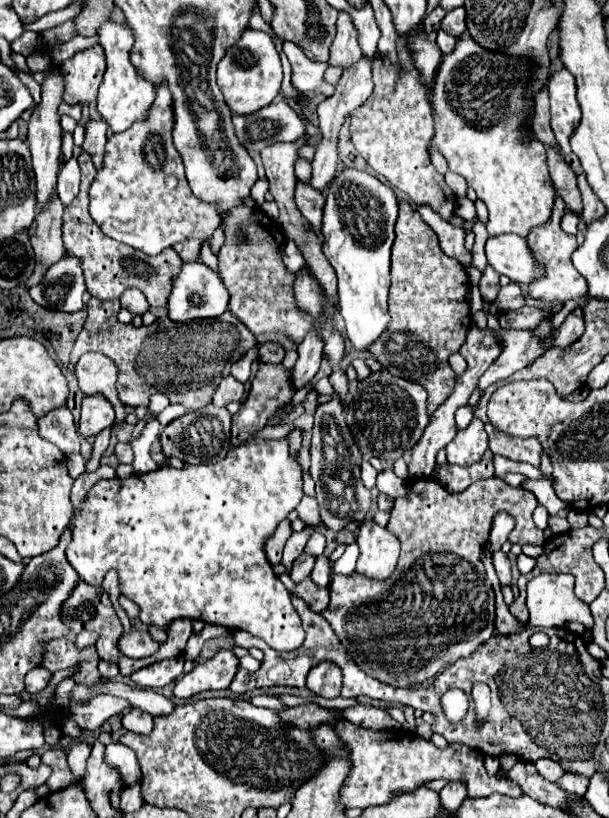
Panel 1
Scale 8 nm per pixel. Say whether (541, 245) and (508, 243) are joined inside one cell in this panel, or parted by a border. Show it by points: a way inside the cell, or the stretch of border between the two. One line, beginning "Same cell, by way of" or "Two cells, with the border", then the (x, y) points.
Two cells, with the border (527, 237), (534, 255), (546, 268), (545, 275), (529, 284), (528, 287)

